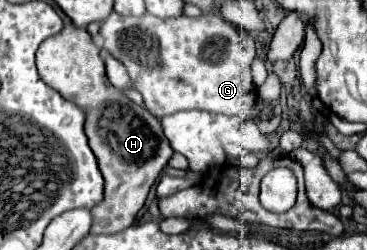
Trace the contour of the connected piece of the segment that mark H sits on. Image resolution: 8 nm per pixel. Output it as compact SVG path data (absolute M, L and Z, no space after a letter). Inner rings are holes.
M65 16L63 30L39 46L37 70L45 84L85 112L85 134L105 178L105 200L91 208L93 226L89 234L115 234L133 224L151 186L173 156L173 150L163 134L161 122L151 116L147 108L133 104L107 80L105 62L99 52L89 32L75 28Z

